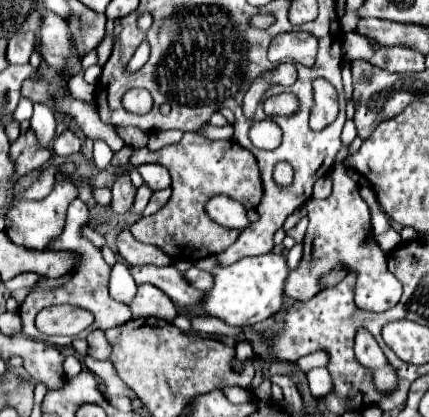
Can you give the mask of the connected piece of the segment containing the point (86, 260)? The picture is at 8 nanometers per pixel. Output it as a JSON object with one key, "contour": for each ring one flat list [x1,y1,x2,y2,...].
{"contour":[[74,199,74,201,70,203,70,207,68,207,68,213,66,213,64,231,53,240,49,248,50,251,68,250,76,253,73,267,74,275,72,275,72,279,70,279,66,285,62,285,62,287,42,287,42,285,36,285,36,287,28,293,24,305,20,307,20,319,22,319,22,333,28,335,28,337,32,337,32,339,46,341,46,343,52,343,52,345,68,345,68,343,72,343,72,337,44,337,44,335,36,329,36,325,34,325,36,313,38,313,40,309,44,309,44,307,48,307,48,305,56,305,56,303,70,303,70,305,84,307,84,309,88,309,88,311,96,317,94,323,80,335,82,339,84,339,90,331,94,331,94,329,106,331,106,329,110,329,110,327,118,327,118,325,124,325,124,323,128,321,128,307,122,305,122,303,118,303,118,301,114,301,114,299,110,297,110,293,108,293,108,265,106,265,106,261,102,259,100,249,94,247,88,239,84,239,84,237,80,235,80,229,82,229,84,223,88,223,88,207,86,207,86,203,84,203,82,199]]}

